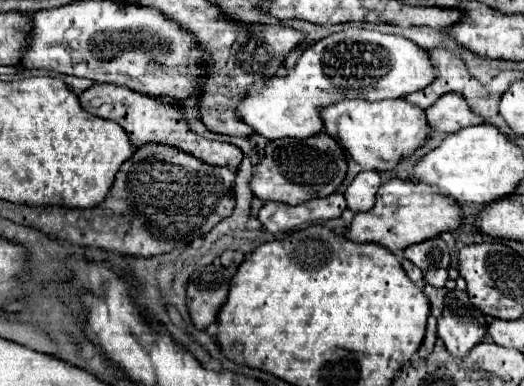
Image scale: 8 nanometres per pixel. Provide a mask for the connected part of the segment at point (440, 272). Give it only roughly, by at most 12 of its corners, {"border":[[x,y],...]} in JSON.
{"border":[[432,268],[424,274],[426,284],[440,288],[446,284],[448,272]]}

